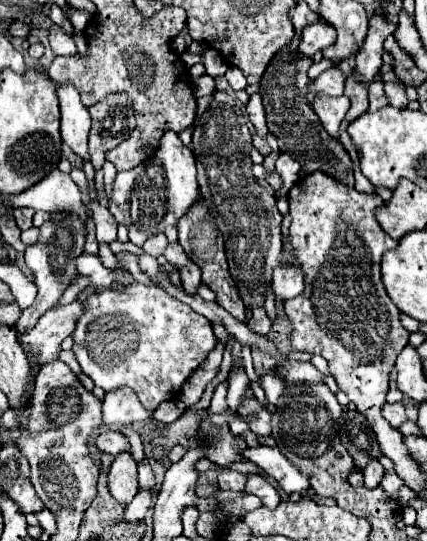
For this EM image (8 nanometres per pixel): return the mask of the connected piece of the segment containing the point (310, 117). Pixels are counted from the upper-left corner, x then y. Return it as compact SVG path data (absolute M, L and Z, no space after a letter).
M288 45L280 49L270 65L266 67L262 81L260 81L260 95L266 109L266 123L270 135L276 137L280 145L280 153L286 153L294 157L302 167L308 169L308 173L324 171L330 177L336 177L348 187L354 187L354 173L352 173L352 161L342 143L326 133L322 129L322 123L318 115L314 113L312 105L306 99L308 89L308 69L312 65L312 59L302 55L300 51L292 51Z

